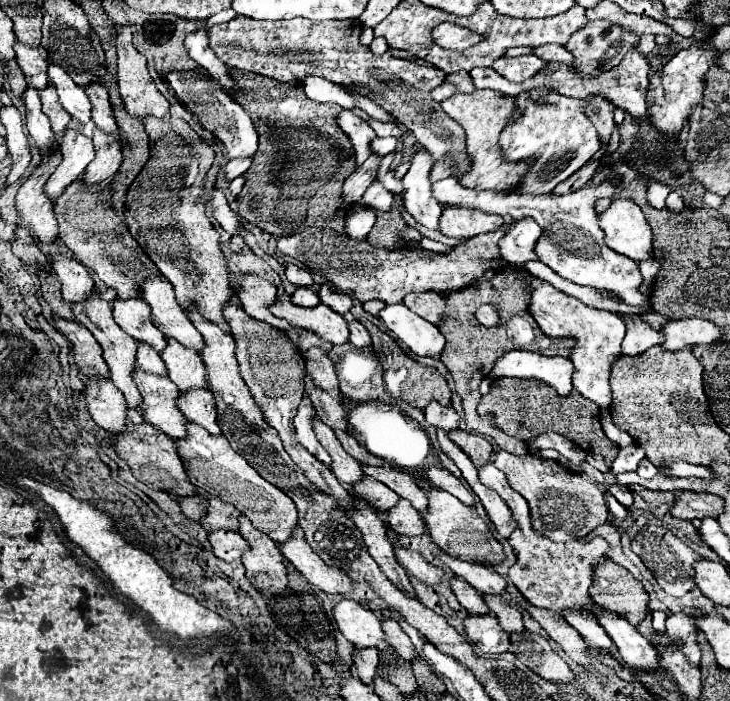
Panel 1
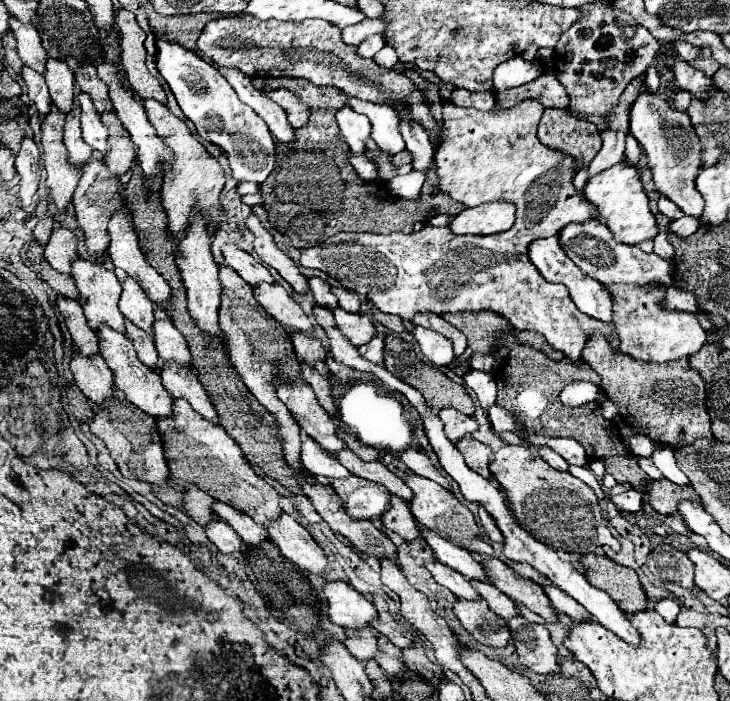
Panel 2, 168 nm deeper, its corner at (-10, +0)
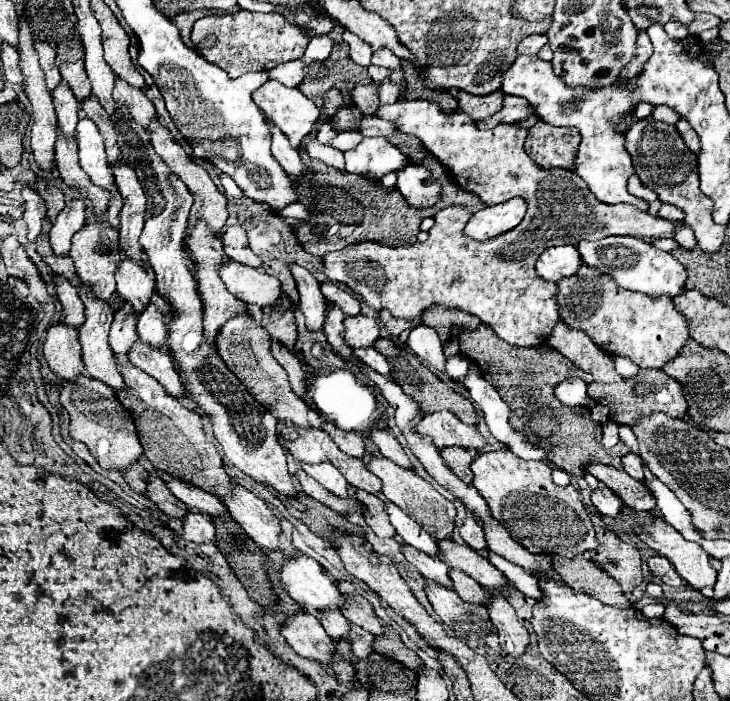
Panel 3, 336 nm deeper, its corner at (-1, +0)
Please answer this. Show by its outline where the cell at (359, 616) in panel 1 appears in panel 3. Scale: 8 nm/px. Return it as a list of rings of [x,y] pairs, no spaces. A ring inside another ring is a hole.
[[[298,555],[280,569],[284,589],[304,609],[340,609],[346,605],[346,597],[338,591],[338,585],[328,577],[322,565],[306,555]]]

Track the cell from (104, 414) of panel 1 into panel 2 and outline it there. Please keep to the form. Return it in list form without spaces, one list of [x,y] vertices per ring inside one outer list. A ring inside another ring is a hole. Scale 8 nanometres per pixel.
[[[79,351],[71,357],[71,373],[77,387],[93,401],[103,403],[105,399],[113,397],[113,373],[109,371],[107,363],[101,359],[99,353],[85,357]]]

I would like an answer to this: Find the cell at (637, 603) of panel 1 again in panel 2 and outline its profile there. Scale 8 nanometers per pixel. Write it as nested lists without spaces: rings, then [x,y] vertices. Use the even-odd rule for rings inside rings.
[[[595,553],[583,555],[579,563],[583,565],[589,583],[603,589],[619,605],[621,611],[645,611],[647,595],[633,569],[619,565],[609,557],[599,557]]]

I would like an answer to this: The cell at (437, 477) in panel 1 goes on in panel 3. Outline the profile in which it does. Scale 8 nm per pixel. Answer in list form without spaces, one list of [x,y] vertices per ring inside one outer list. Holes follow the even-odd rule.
[[[374,429],[370,437],[372,437],[372,441],[376,443],[376,447],[380,449],[380,453],[382,453],[386,459],[394,461],[394,463],[396,463],[396,465],[400,465],[400,467],[412,469],[412,463],[410,463],[408,455],[402,451],[402,445],[398,443],[398,439],[396,439],[390,431]]]

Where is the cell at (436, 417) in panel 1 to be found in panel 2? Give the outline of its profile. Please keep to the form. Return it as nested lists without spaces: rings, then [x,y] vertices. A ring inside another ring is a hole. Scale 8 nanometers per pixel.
[[[441,409],[439,411],[439,419],[445,425],[445,435],[449,437],[451,443],[457,443],[459,439],[471,435],[473,431],[477,431],[477,421],[473,417],[467,417],[455,409]]]

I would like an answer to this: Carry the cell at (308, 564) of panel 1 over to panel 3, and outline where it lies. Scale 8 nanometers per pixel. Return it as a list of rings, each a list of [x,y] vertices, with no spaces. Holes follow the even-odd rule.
[[[238,485],[234,487],[234,497],[224,499],[222,503],[228,507],[232,519],[242,525],[248,537],[252,537],[260,547],[280,549],[280,519],[266,501]]]

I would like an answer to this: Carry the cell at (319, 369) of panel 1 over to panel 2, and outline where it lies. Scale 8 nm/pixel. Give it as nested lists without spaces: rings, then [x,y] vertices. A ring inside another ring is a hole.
[[[291,331],[289,335],[291,335],[295,355],[301,357],[305,363],[317,365],[317,363],[325,361],[327,351],[323,349],[323,345],[317,337],[311,337],[309,333],[299,333],[299,331]]]

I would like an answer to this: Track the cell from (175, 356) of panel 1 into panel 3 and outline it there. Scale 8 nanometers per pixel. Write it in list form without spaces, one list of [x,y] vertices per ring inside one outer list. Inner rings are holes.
[[[150,303],[142,315],[138,317],[138,335],[142,343],[148,343],[156,349],[160,349],[166,343],[168,329],[166,329],[166,317],[162,315],[160,307],[156,303]]]

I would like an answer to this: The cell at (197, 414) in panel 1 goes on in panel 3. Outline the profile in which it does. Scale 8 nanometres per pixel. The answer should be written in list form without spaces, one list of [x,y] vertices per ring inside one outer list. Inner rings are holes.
[[[138,341],[138,343],[134,343],[128,359],[132,365],[136,365],[138,369],[142,369],[150,377],[154,377],[168,391],[168,395],[172,395],[180,401],[188,399],[182,377],[180,377],[178,369],[174,367],[174,361],[170,355],[162,353],[160,349],[154,351],[154,347],[146,347],[146,343]]]

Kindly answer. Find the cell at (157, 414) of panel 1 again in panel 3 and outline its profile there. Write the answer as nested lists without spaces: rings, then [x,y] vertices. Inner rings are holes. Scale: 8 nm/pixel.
[[[80,291],[80,297],[86,307],[86,321],[78,331],[84,367],[94,379],[100,379],[114,391],[126,391],[116,355],[108,343],[108,331],[114,311],[108,303],[98,303],[98,299],[90,299],[86,291]]]

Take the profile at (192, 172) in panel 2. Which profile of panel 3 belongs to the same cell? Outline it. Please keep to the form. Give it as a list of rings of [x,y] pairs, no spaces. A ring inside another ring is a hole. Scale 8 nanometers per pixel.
[[[118,79],[116,87],[114,87],[114,97],[116,97],[118,103],[122,103],[122,105],[128,107],[128,111],[134,117],[134,121],[138,125],[142,125],[144,129],[148,129],[150,123],[154,123],[154,119],[156,119],[154,103],[142,93],[142,89],[130,87],[126,81]]]

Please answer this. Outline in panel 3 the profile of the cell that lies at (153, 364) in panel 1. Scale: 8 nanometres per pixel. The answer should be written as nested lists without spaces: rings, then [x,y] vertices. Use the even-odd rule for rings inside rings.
[[[124,303],[112,321],[110,327],[110,345],[112,351],[118,355],[118,359],[126,359],[126,355],[130,353],[132,345],[138,341],[138,333],[136,333],[136,315],[134,311],[130,311],[130,305]]]

